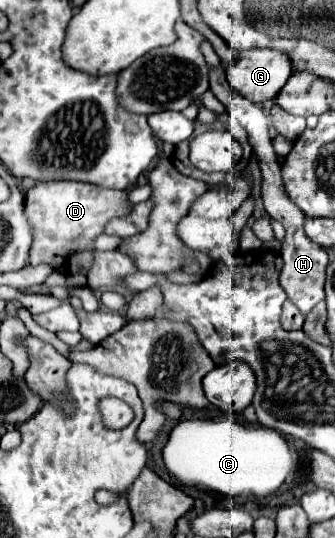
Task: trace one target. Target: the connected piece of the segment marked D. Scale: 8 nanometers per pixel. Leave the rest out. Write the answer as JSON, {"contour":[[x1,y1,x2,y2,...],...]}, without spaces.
{"contour":[[35,182,25,196,27,216,33,222,37,234,29,252,29,264,49,264,57,270,57,258,63,260,61,266,67,274,87,274,95,262,95,238,105,232,105,226,111,218,127,216,133,210,133,204,127,198,127,192,93,186,87,182]]}

